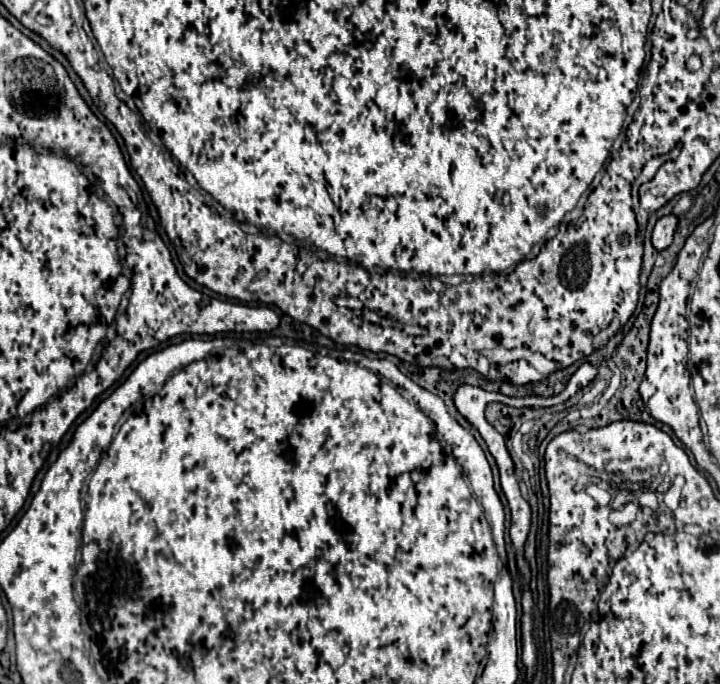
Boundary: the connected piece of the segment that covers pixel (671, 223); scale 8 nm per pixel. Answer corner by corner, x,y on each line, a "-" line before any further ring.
668,214
668,216
662,216
656,226
654,226
654,232
652,232
652,244
656,250
664,250
672,244
672,236
676,232
676,226
678,226
678,218
674,214

